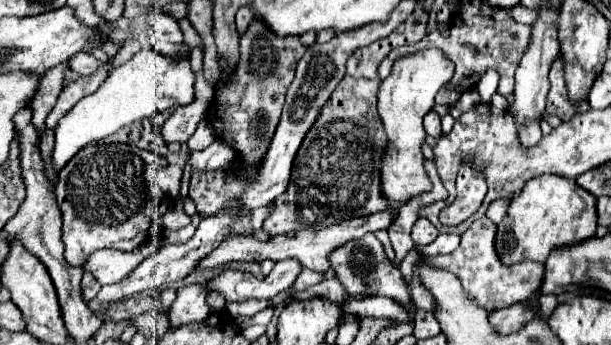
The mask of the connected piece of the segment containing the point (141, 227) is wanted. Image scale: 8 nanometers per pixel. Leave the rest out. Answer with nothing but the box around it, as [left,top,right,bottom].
[55,144,167,268]

